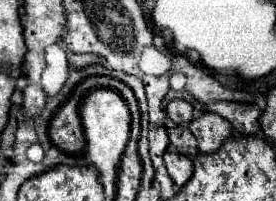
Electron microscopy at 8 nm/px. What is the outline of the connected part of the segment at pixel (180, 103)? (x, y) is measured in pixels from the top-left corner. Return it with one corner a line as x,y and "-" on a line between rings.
172,100
172,102
168,102
168,106
166,106
168,118
170,118
172,122
176,122
176,124
188,124
188,122
194,118
192,112
194,112
194,108
192,108
188,102
184,102
184,100

